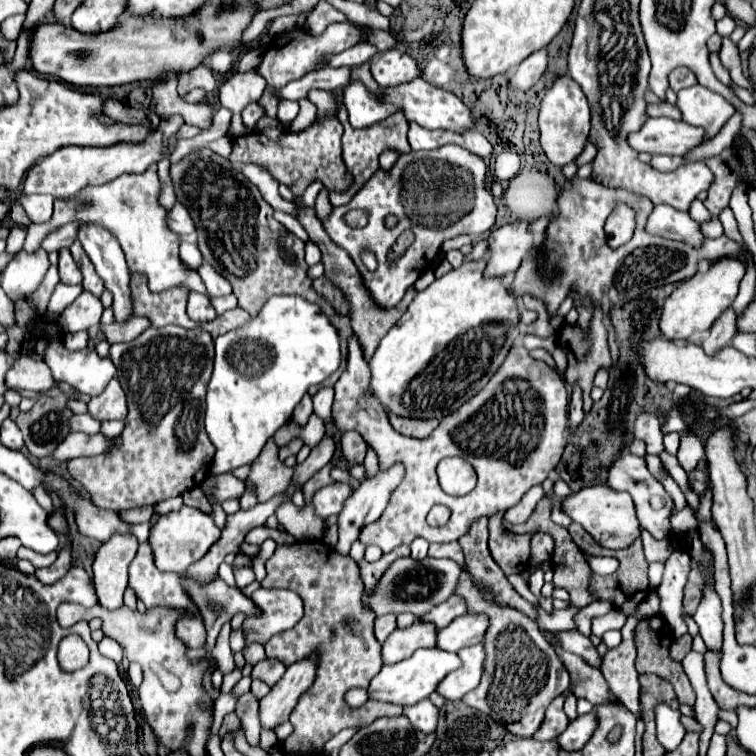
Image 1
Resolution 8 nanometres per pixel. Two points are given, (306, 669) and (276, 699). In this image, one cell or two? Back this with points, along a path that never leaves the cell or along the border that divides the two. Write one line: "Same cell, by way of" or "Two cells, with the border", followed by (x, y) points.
Same cell, by way of (297, 676), (290, 687)

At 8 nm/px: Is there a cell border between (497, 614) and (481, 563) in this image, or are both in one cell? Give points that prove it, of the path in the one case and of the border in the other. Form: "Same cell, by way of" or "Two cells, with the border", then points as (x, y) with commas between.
Two cells, with the border (464, 554), (468, 571), (477, 580), (487, 585), (487, 590), (492, 593), (494, 599), (502, 605), (509, 605), (516, 609)

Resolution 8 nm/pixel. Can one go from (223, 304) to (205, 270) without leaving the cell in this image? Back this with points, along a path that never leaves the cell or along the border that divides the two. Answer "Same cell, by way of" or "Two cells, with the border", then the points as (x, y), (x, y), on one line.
Two cells, with the border (209, 296), (212, 296), (214, 298), (233, 294)

